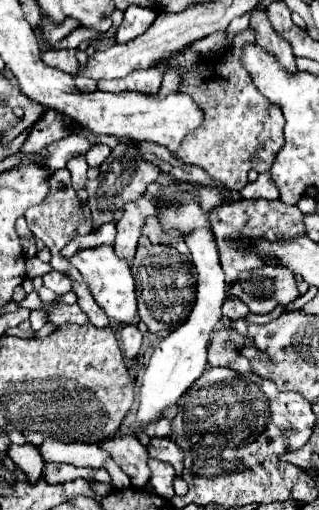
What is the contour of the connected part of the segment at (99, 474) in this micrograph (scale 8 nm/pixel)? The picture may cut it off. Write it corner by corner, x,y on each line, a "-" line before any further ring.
48,463
44,465
41,478
50,484
62,483
77,477
93,478
99,482
111,482
107,470
104,468
75,467
64,463

